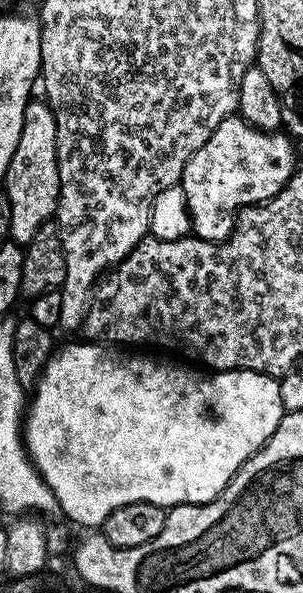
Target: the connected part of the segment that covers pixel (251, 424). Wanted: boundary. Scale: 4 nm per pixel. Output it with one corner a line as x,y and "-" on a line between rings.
104,343
83,344
68,345
61,353
60,350
53,352
42,375
36,381
36,388
27,402
26,412
22,418
24,447
28,451
35,472
44,478
44,482
58,499
60,513
68,516
76,525
103,526
110,511
126,503
145,501
171,507
173,505
204,505
207,501
213,501
228,486
235,473
268,442
270,435
278,427
278,423
286,412
280,394
280,381
277,378
268,377
265,373
255,373
249,369
230,369
211,373
201,371
199,368
196,370
187,369
184,365
171,365
168,361
155,361
152,357
143,357
140,354
143,352
140,351
121,351
119,348
109,347

